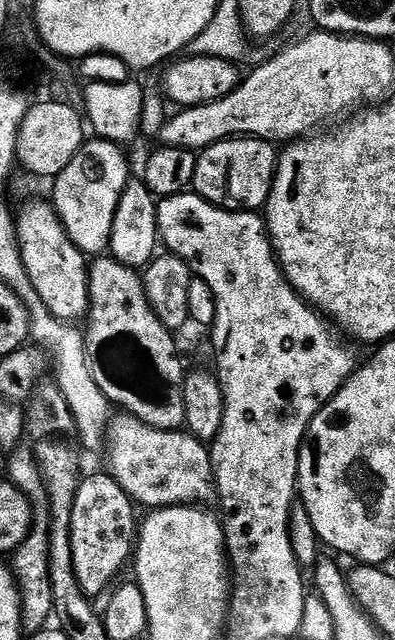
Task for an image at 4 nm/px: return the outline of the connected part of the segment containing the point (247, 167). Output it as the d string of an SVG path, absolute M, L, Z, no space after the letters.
M235 137L228 141L220 141L214 145L208 145L200 150L197 166L195 167L195 179L193 189L204 201L217 205L220 209L232 209L234 213L247 213L261 211L269 204L269 196L273 190L273 181L277 177L277 162L279 153L270 142L258 141L256 137Z

